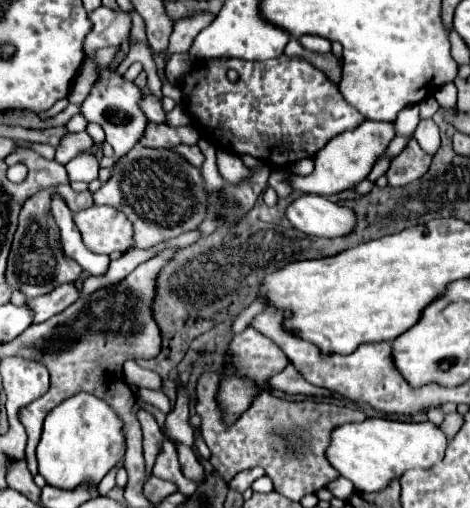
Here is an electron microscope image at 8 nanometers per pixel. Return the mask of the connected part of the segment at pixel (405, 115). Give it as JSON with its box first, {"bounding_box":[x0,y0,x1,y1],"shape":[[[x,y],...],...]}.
{"bounding_box":[396,105,420,135],"shape":[[[410,105],[404,108],[404,111],[398,115],[396,119],[396,133],[398,135],[412,135],[420,121],[419,117],[419,105]]]}

